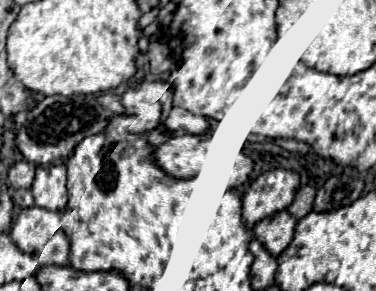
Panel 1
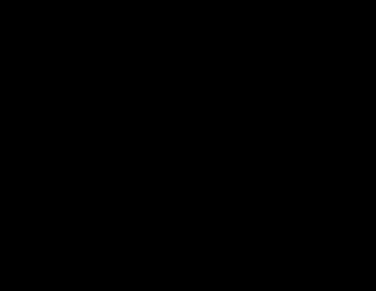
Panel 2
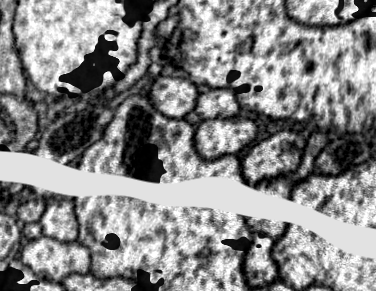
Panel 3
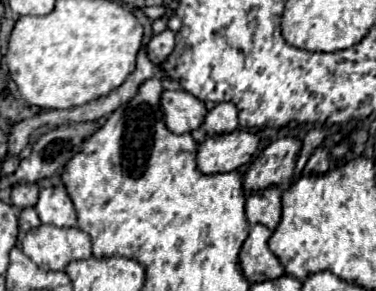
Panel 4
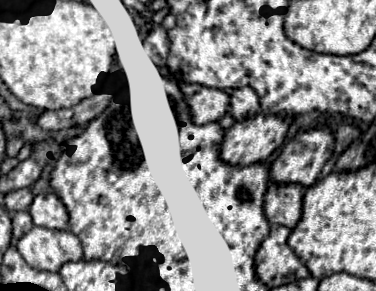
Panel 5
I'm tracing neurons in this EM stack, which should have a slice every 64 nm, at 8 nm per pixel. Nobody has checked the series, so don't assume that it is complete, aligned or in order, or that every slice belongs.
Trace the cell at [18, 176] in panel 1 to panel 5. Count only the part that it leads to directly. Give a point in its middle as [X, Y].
[18, 201]

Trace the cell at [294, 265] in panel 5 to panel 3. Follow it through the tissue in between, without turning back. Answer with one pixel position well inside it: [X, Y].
[259, 269]

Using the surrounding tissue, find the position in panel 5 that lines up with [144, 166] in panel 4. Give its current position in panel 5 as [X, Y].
[136, 168]

